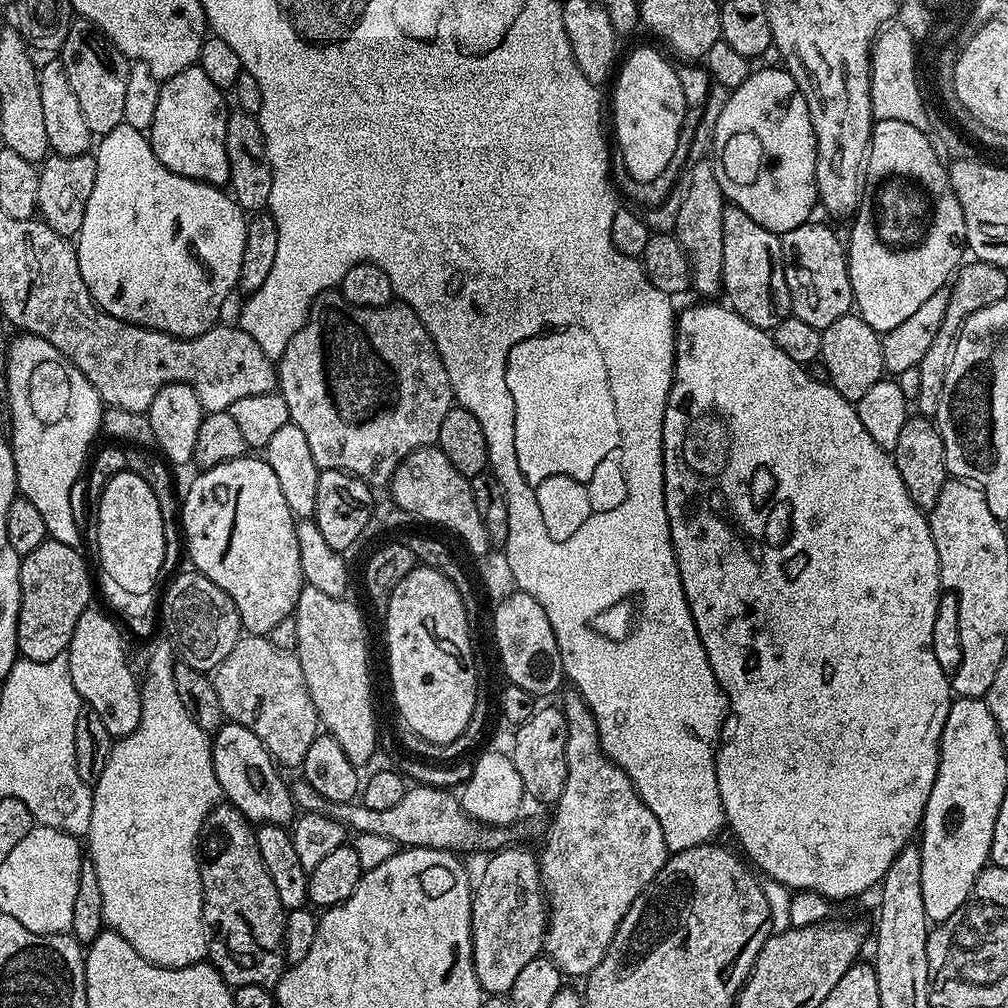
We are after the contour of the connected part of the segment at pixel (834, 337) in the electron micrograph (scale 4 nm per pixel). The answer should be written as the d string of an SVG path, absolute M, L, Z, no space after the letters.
M849 314L838 318L838 322L830 322L820 333L822 350L820 360L826 362L826 370L830 370L830 384L842 398L858 401L874 382L885 379L883 364L881 333L872 329L859 314Z

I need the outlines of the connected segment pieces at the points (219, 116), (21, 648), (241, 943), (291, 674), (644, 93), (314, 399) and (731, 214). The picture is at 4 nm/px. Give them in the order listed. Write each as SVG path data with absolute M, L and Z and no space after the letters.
M199 66L182 70L161 83L150 139L158 162L162 162L166 170L198 182L217 186L228 184L226 122L229 113L224 112L224 96L225 93L206 78L206 70Z
M49 538L21 559L16 650L23 659L49 660L68 651L68 643L74 634L74 626L78 626L78 618L82 618L84 611L93 603L92 576L88 573L88 564L82 553L80 548L71 548L66 546L66 542Z
M221 802L212 808L205 818L204 825L200 828L200 840L204 923L207 924L210 933L207 959L220 971L222 978L233 989L242 986L275 989L286 967L284 959L286 909L282 906L282 898L278 898L278 890L274 890L274 882L270 882L266 862L262 862L262 854L256 841L256 828L234 805Z
M245 635L214 669L212 685L225 717L246 726L246 730L254 730L277 765L285 769L303 765L321 723L295 654L278 650L267 636Z
M636 48L625 60L623 57L615 73L616 89L612 92L612 116L616 119L614 144L615 147L616 144L620 147L624 168L636 179L637 185L658 178L658 174L666 170L670 158L674 158L674 150L678 146L678 134L684 129L684 114L688 111L688 107L686 106L686 94L682 94L682 86L678 83L676 69L677 65L671 64L662 53L655 52L652 48Z
M338 290L318 294L318 298L314 298L312 310L308 314L304 328L298 330L298 334L294 334L294 338L290 338L290 346L286 346L286 350L280 355L278 361L278 391L282 398L286 398L289 421L296 424L298 430L302 430L302 434L306 434L306 442L310 446L310 454L313 455L315 464L321 470L340 469L348 472L360 480L366 481L372 488L389 485L394 470L414 450L433 447L440 439L442 418L446 418L446 414L454 406L450 378L446 374L442 358L438 354L430 334L422 326L418 314L414 314L414 310L410 310L410 306L403 302L393 302L381 308L354 306L350 302L346 302L346 298Z
M728 204L722 210L722 278L722 292L728 295L727 303L739 316L746 318L746 322L771 330L792 315L780 236L766 230L766 226L758 226L758 222L737 204Z

